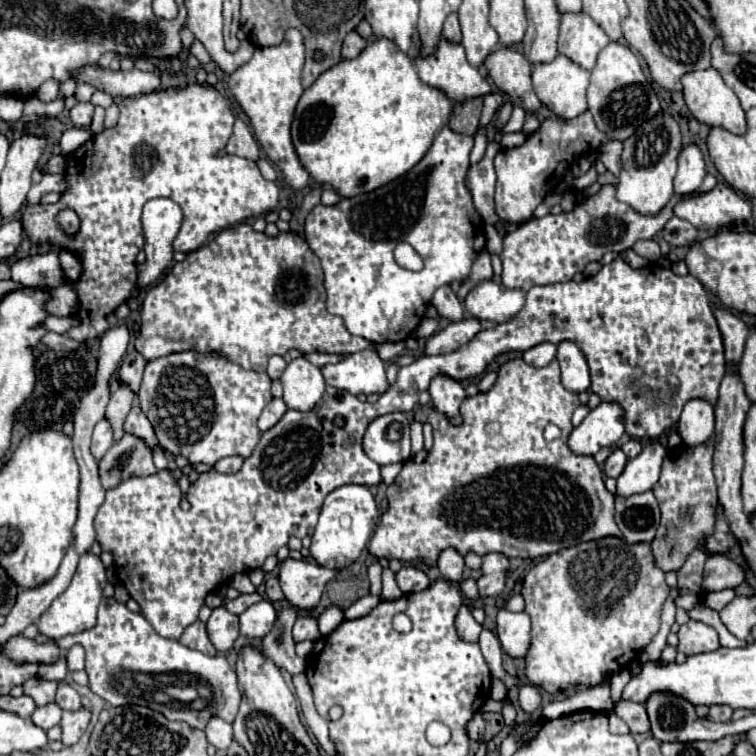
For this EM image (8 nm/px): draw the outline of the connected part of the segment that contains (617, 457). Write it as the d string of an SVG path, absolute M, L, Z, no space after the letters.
M617 448L609 454L609 458L605 460L605 474L609 478L619 478L621 472L625 470L625 464L627 464L627 456Z

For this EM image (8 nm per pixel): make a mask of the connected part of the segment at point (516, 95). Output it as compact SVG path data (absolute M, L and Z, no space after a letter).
M499 46L485 58L485 68L495 86L505 92L513 104L521 106L529 114L539 110L541 102L533 92L531 70L533 64L517 50Z

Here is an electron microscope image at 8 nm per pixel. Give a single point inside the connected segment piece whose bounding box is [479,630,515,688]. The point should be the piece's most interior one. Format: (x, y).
(490, 646)

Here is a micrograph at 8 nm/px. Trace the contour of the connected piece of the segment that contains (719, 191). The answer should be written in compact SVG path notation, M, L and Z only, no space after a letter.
M717 184L699 198L679 202L675 206L675 216L691 222L697 230L715 230L747 220L751 216L751 204L727 184Z

